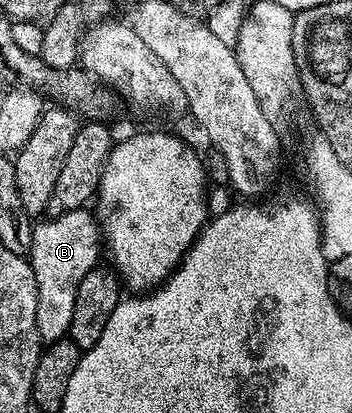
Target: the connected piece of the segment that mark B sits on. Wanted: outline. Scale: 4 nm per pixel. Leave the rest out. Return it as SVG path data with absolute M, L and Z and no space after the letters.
M78 208L60 216L44 219L31 230L29 259L37 282L37 330L43 342L62 340L71 331L73 302L77 302L77 286L81 278L100 263L101 224L90 216L87 208Z

